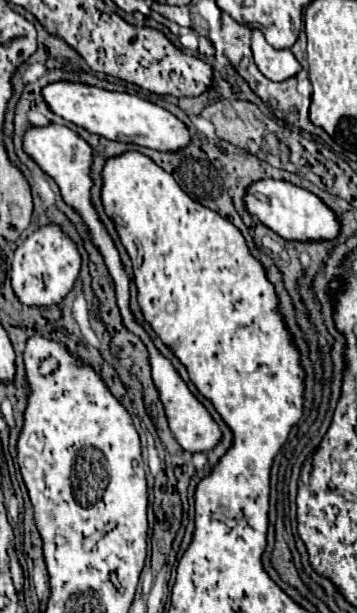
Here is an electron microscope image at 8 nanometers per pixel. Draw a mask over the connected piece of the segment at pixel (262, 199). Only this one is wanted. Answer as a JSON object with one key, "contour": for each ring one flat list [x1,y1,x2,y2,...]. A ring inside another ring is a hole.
{"contour":[[259,180,259,182,255,182,247,190,245,206,247,206,249,214,257,216,267,228,277,232,285,240,295,240,295,242,335,240,341,232,339,216,313,192,299,188,291,182,283,182,283,180]]}

